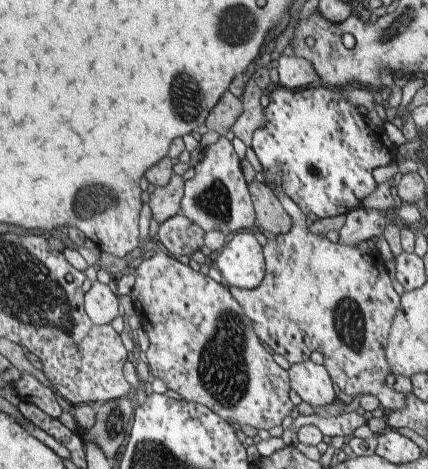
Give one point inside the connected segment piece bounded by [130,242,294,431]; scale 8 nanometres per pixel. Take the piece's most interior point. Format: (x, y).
(203, 347)

